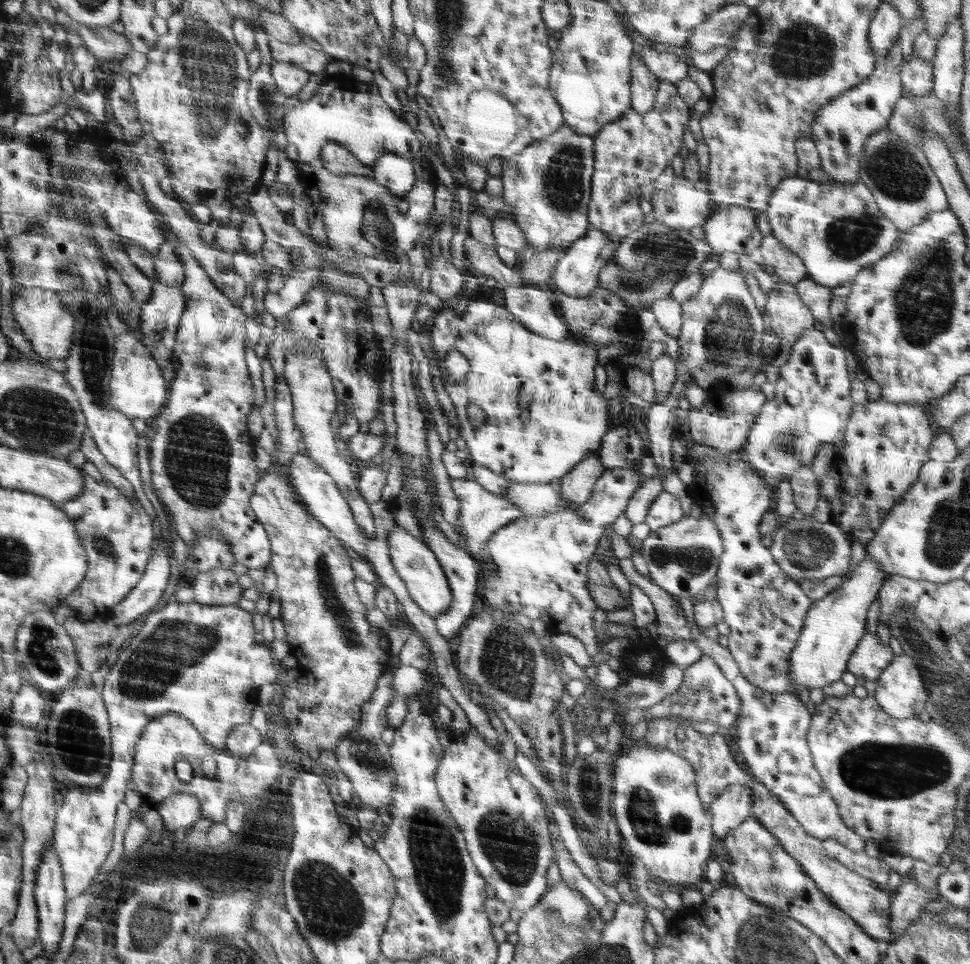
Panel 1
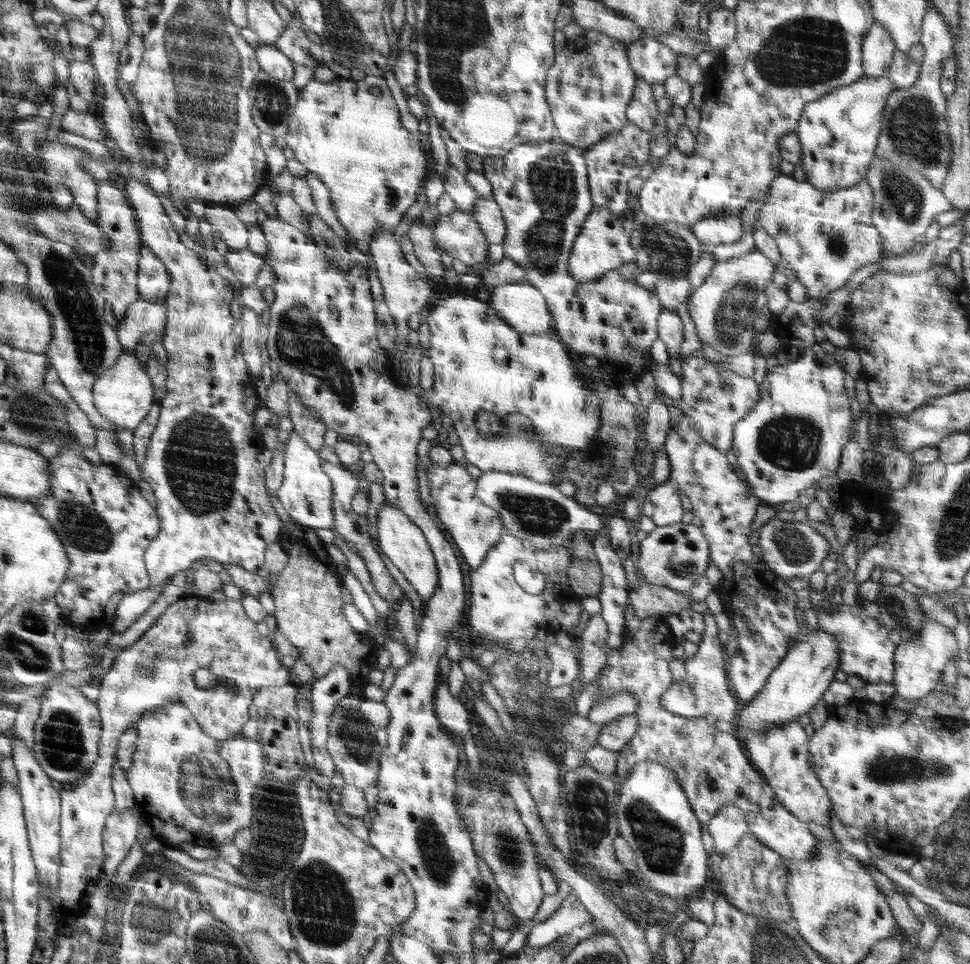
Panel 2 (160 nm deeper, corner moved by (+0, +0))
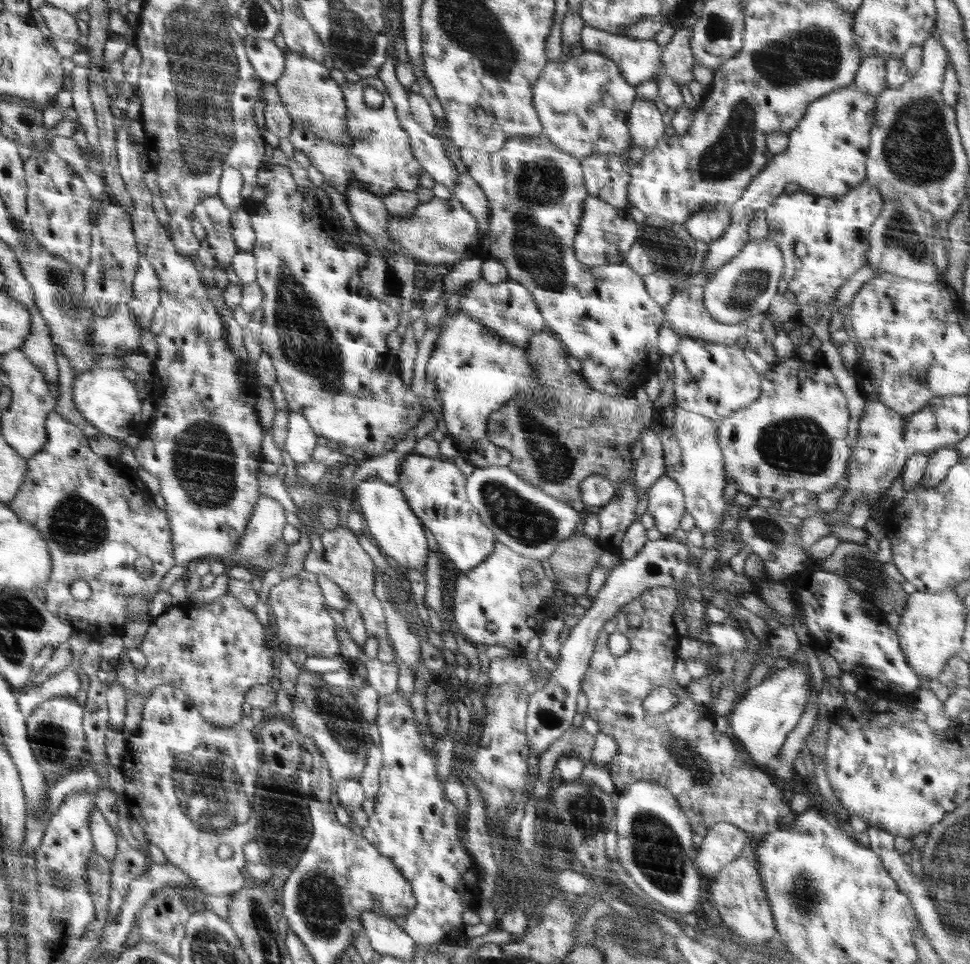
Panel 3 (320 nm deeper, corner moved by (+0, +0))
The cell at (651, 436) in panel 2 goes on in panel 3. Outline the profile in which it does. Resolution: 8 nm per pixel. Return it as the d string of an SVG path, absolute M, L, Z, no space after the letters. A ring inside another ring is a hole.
M645 430L640 436L640 442L643 444L642 456L634 460L632 472L632 481L639 494L665 475L664 449L656 433Z

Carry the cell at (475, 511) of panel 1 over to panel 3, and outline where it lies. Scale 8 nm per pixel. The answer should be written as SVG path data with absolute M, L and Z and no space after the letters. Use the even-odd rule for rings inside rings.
M411 452L398 466L396 484L406 497L412 512L420 519L424 528L432 532L442 557L462 572L471 571L484 562L496 544L492 531L485 527L478 511L466 497L466 483L467 476L449 458Z

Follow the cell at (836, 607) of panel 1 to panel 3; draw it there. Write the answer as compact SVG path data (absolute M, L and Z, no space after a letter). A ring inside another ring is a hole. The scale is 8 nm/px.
M799 663L788 669L782 669L764 679L755 688L749 690L732 710L728 718L729 735L733 742L749 754L750 764L769 770L774 757L781 752L789 732L798 724L799 718L808 706L812 687L808 685L808 670Z

